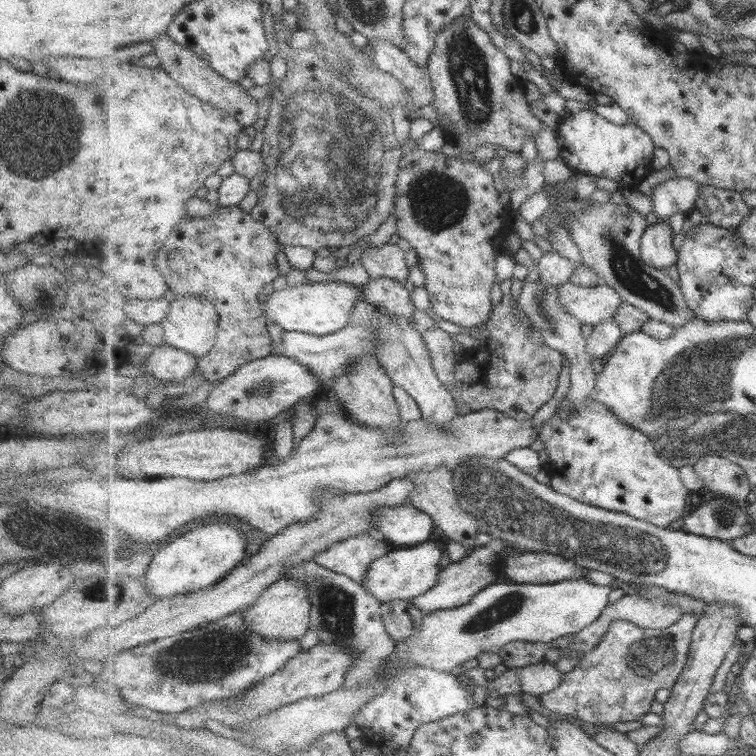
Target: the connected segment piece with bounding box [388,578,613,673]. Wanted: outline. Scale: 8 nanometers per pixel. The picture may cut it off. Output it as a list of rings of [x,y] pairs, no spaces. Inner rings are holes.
[[[587,579],[564,580],[555,583],[506,584],[495,583],[484,588],[473,600],[466,605],[438,610],[424,615],[424,621],[419,632],[405,640],[396,642],[396,653],[388,660],[391,671],[401,671],[407,664],[419,664],[441,673],[451,673],[453,668],[461,667],[467,660],[479,658],[485,652],[500,654],[501,649],[513,641],[545,642],[580,633],[587,626],[591,626],[609,605],[609,594],[612,585],[601,586],[588,582]]]

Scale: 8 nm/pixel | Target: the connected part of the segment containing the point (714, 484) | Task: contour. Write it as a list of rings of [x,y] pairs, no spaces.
[[[715,453],[703,456],[694,467],[711,492],[746,503],[745,498],[751,494],[752,487],[743,467]]]

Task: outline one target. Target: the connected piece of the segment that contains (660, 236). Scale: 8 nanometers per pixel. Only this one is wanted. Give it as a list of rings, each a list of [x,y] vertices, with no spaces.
[[[658,219],[656,223],[650,224],[641,239],[643,260],[665,271],[673,264],[677,265],[679,251],[675,250],[673,236],[673,228],[669,225],[669,221]]]

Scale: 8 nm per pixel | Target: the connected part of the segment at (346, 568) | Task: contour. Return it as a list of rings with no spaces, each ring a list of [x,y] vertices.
[[[371,535],[355,536],[330,546],[314,561],[363,585],[370,566],[390,553],[389,546],[393,545]]]

